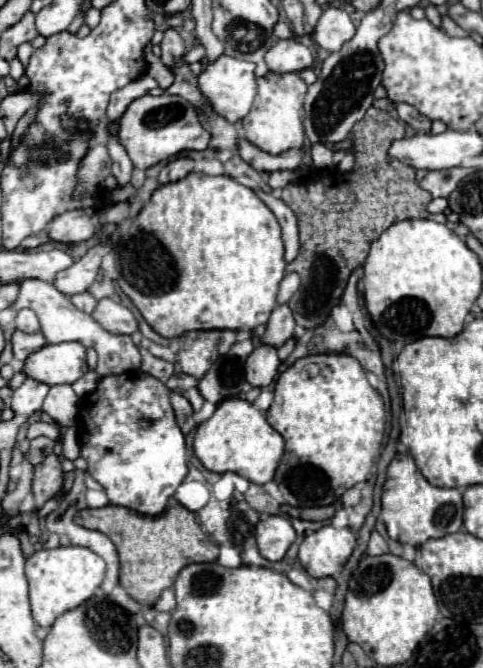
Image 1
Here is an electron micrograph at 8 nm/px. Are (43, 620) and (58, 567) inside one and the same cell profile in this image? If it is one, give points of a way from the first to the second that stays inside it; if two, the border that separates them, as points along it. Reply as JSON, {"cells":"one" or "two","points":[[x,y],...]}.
{"cells":"one","points":[[55,592]]}

